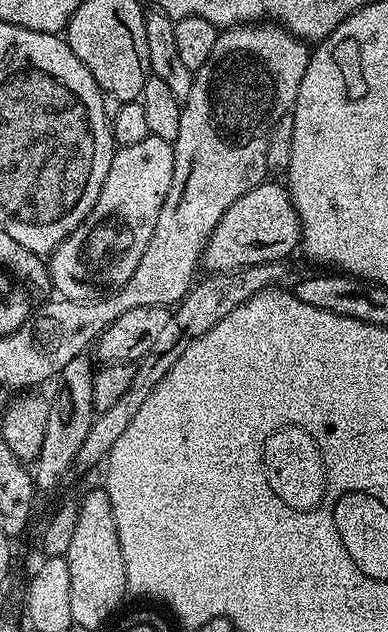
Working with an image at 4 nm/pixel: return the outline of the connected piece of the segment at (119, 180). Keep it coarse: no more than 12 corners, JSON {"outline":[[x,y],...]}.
{"outline":[[172,143],[114,151],[95,206],[48,257],[58,297],[97,300],[135,274]]}

